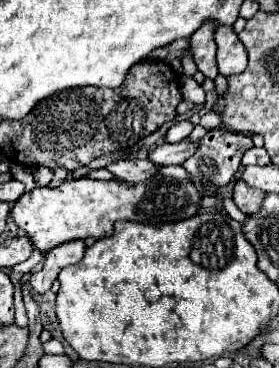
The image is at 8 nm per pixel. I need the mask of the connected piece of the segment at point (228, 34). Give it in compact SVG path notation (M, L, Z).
M220 26L214 32L214 42L218 46L216 60L218 60L218 70L224 76L240 74L246 68L246 52L244 46L240 44L238 34L230 26Z

